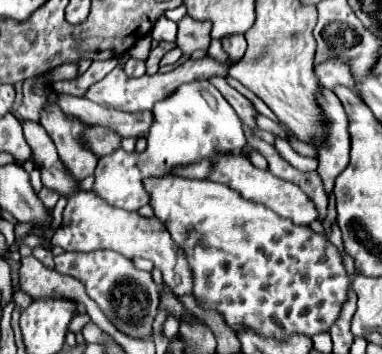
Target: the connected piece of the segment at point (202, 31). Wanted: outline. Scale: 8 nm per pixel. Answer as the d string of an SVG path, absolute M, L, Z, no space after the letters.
M184 16L178 22L178 48L184 54L192 54L196 50L208 52L210 48L210 26L208 22L196 22L190 16Z

